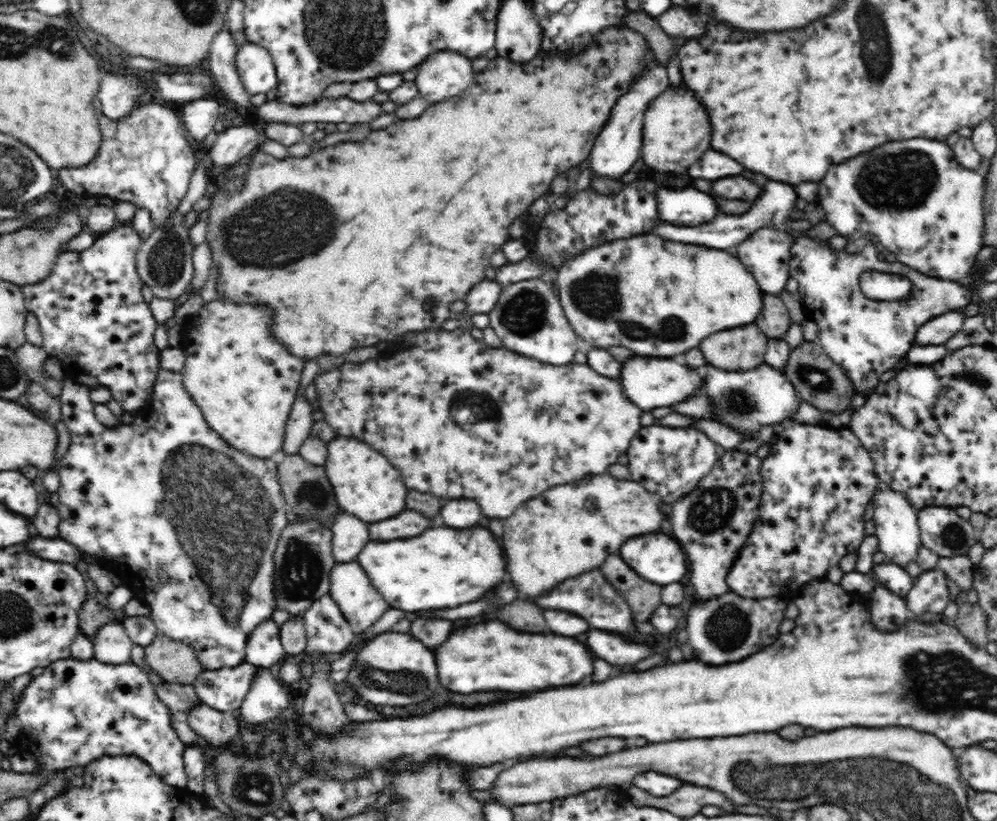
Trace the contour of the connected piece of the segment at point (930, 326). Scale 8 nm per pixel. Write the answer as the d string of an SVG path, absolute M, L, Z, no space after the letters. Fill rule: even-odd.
M966 307L958 308L930 319L918 329L913 344L936 346L948 342L954 334L962 330L964 321L970 317L966 315L965 310Z

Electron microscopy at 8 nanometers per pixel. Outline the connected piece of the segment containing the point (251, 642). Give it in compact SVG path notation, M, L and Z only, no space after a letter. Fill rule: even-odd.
M272 619L252 628L245 644L245 662L268 670L276 662L280 664L285 656L287 654L280 642L278 625Z

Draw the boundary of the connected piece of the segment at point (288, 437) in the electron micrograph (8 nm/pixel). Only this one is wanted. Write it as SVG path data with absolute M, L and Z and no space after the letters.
M304 388L298 389L296 402L292 406L289 420L285 428L285 436L282 442L282 451L286 456L299 454L300 447L309 438L313 425L312 405L306 402Z

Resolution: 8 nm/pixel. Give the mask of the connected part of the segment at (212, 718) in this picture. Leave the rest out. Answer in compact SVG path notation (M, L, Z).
M204 704L188 708L180 717L210 744L228 743L241 730L239 720L232 713L220 712Z

